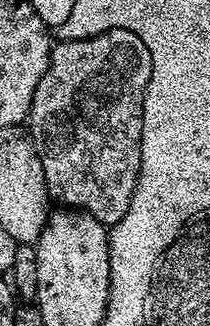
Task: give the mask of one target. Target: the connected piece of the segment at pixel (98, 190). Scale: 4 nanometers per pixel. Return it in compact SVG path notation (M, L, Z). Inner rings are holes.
M116 28L91 38L62 40L52 45L49 68L29 107L27 133L42 162L50 197L58 205L91 214L106 226L118 224L127 214L141 169L143 98L152 69L151 54L143 46L143 38L131 30Z

